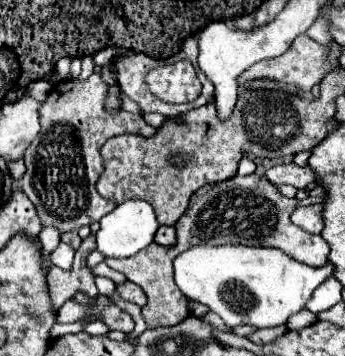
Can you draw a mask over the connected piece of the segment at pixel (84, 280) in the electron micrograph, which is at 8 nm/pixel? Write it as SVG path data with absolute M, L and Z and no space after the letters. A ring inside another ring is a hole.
M91 234L89 238L83 240L81 248L77 250L71 270L57 270L57 266L51 266L49 290L51 290L51 302L53 302L55 308L61 308L63 302L69 300L71 296L75 296L77 292L83 292L83 294L87 294L91 298L97 296L93 274L85 266L85 258L93 250L95 250L95 238Z

